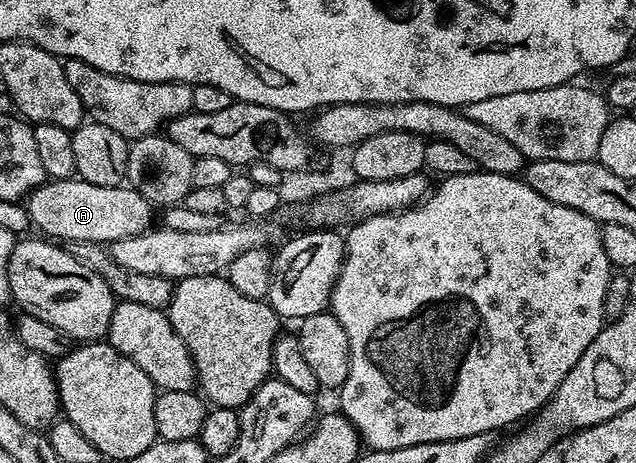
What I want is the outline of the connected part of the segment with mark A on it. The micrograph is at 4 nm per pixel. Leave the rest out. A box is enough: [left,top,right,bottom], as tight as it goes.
[26,177,153,245]

